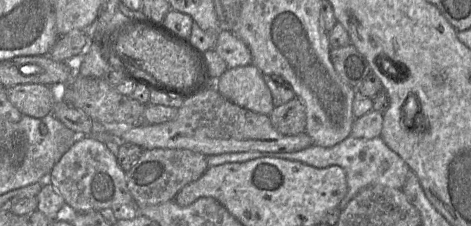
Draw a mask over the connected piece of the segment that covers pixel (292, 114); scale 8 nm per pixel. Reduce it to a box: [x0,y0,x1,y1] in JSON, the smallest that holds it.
[270,96,306,136]

